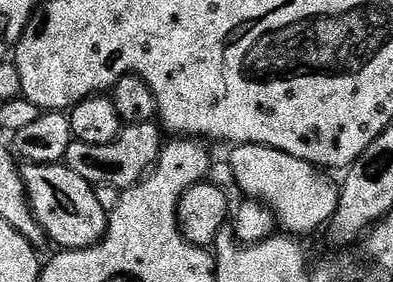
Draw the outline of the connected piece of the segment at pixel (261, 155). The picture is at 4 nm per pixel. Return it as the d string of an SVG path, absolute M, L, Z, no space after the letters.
M238 144L231 149L232 176L238 187L244 191L245 197L260 200L271 212L276 215L277 225L285 233L297 238L304 238L307 232L316 232L331 221L333 214L338 210L340 184L332 181L327 171L317 168L315 164L306 162L302 158L294 158L294 154L286 154L282 150L274 150L270 146L261 144Z

